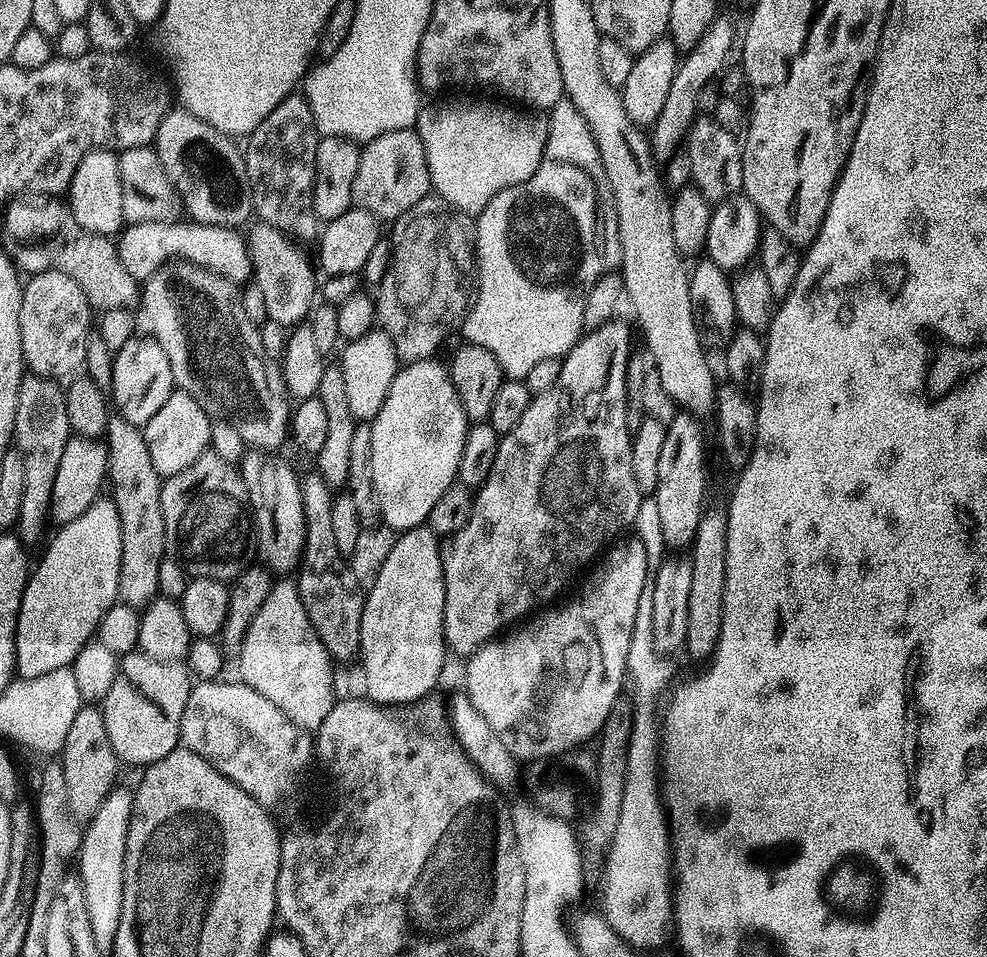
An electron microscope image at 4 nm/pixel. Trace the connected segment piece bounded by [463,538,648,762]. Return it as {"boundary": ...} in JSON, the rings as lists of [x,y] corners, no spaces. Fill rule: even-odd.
{"boundary":[[[637,538],[628,539],[613,543],[603,553],[599,563],[587,573],[589,576],[584,589],[573,600],[565,604],[557,603],[533,615],[527,622],[489,640],[467,657],[468,669],[464,672],[463,687],[470,702],[474,702],[478,714],[490,722],[494,734],[502,738],[506,750],[510,750],[517,761],[548,760],[561,752],[587,745],[584,743],[599,733],[606,722],[606,714],[610,714],[610,706],[614,706],[621,695],[625,687],[627,651],[631,630],[634,629],[638,598],[647,585],[648,576],[646,550],[642,542]]]}

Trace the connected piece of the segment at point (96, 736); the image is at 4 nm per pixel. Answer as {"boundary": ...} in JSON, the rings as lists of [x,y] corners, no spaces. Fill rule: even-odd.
{"boundary":[[[82,706],[78,710],[74,723],[66,733],[64,751],[58,762],[66,774],[66,802],[70,806],[70,814],[81,822],[92,820],[94,814],[98,814],[98,806],[102,806],[106,794],[110,794],[110,790],[118,784],[118,761],[106,735],[104,713],[99,707]]]}

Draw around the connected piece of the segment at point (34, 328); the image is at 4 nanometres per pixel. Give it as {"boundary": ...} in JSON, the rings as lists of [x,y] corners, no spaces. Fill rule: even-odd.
{"boundary":[[[49,270],[49,272],[37,272],[27,277],[20,293],[18,326],[22,334],[24,362],[31,375],[46,376],[60,382],[79,373],[85,367],[87,342],[94,335],[94,310],[86,294],[82,294],[78,282],[74,282],[66,274],[58,274],[58,270]]]}

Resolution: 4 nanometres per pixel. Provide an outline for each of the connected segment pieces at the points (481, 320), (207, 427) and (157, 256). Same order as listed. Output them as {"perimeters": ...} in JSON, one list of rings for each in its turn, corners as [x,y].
{"perimeters":[[[[567,98],[559,100],[547,113],[546,119],[548,122],[546,150],[542,154],[542,162],[538,170],[534,170],[534,174],[526,182],[502,190],[478,213],[478,219],[475,221],[476,250],[474,253],[474,260],[478,265],[478,287],[475,289],[474,299],[462,321],[465,341],[490,350],[490,354],[498,358],[498,366],[503,370],[505,377],[513,380],[523,380],[526,374],[530,374],[534,362],[542,362],[545,358],[563,358],[568,355],[568,351],[580,341],[585,331],[582,310],[586,294],[592,289],[594,282],[598,282],[598,278],[602,278],[608,272],[617,271],[620,267],[620,239],[618,238],[616,207],[612,201],[612,192],[608,188],[608,179],[604,173],[602,158],[598,154],[598,146],[594,142],[594,134],[590,134],[590,126],[578,110],[578,106],[574,106]]],[[[173,390],[170,398],[162,402],[158,414],[143,424],[146,447],[150,450],[150,458],[154,462],[154,470],[162,478],[167,478],[186,470],[203,453],[209,451],[212,443],[212,425],[214,421],[190,394]]],[[[138,222],[128,224],[119,233],[116,240],[118,258],[122,258],[122,266],[126,266],[128,273],[137,282],[149,280],[162,265],[177,258],[188,260],[219,276],[225,276],[237,286],[252,280],[252,259],[248,253],[245,237],[236,228],[193,222],[180,223]]]]}

